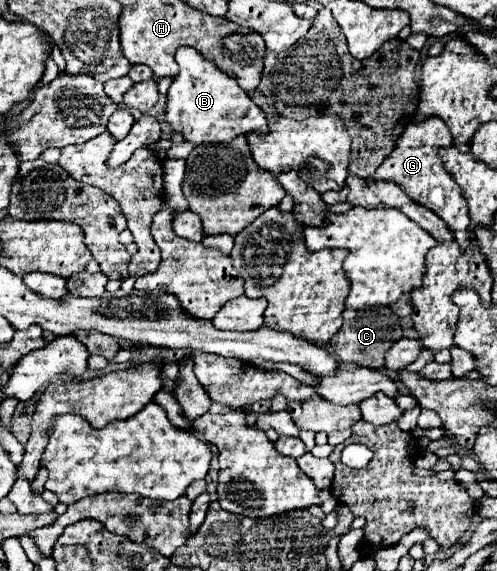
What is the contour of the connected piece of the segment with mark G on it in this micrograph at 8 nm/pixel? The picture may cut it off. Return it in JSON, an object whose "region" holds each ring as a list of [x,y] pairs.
{"region":[[[426,119],[426,121],[420,121],[420,123],[408,123],[406,129],[402,131],[394,151],[378,167],[374,179],[392,181],[392,183],[400,185],[410,199],[414,199],[416,203],[434,211],[448,225],[448,229],[454,233],[454,239],[458,241],[462,251],[466,251],[466,247],[470,245],[468,205],[466,205],[466,199],[462,197],[460,187],[444,171],[442,161],[438,157],[440,147],[452,145],[450,137],[452,137],[450,129],[446,127],[446,123],[442,119]]]}

